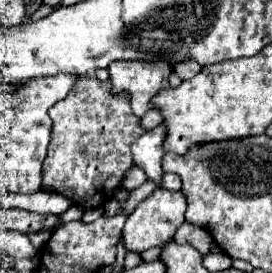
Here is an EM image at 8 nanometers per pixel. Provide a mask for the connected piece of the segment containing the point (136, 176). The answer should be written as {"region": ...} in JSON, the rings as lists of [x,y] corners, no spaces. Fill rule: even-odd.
{"region":[[[136,165],[134,169],[130,169],[130,173],[126,173],[126,179],[122,181],[122,185],[124,185],[126,189],[136,189],[136,187],[142,185],[146,179],[148,179],[148,177],[146,177],[144,169]]]}

